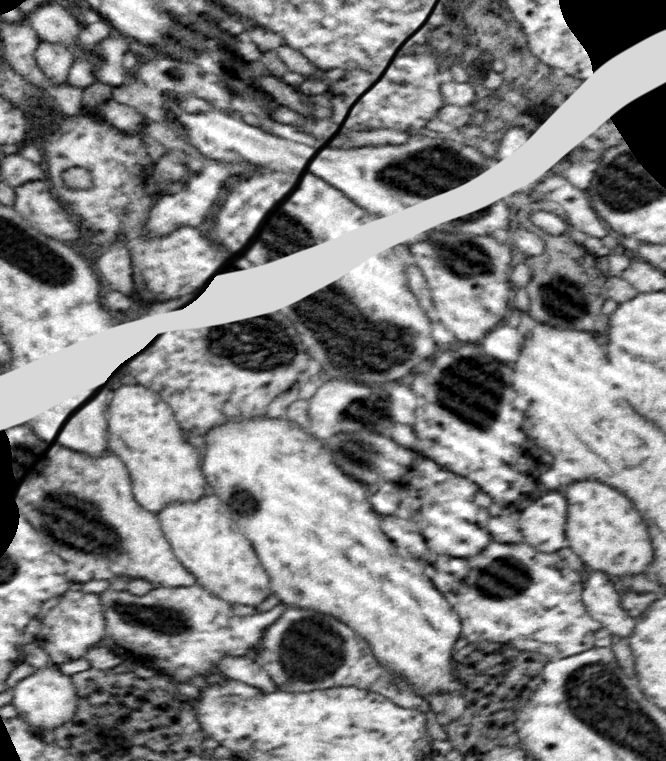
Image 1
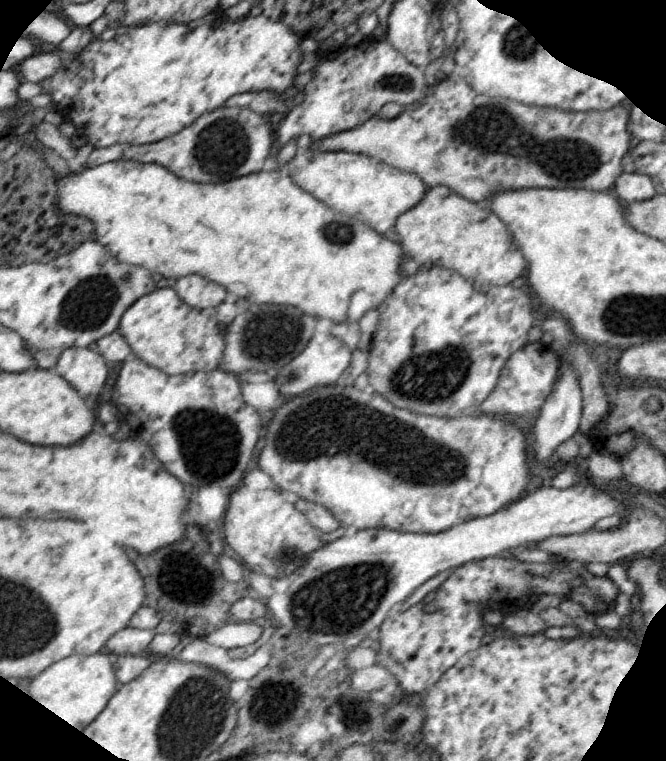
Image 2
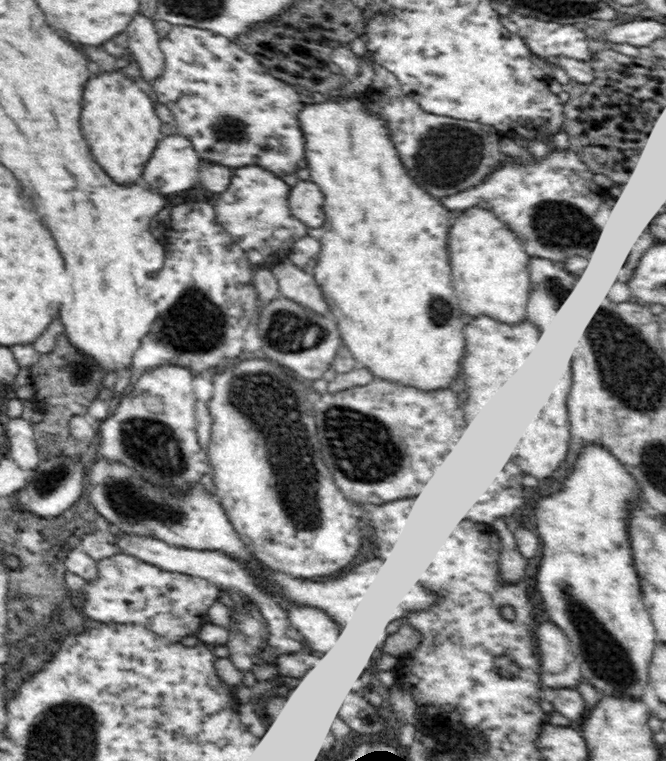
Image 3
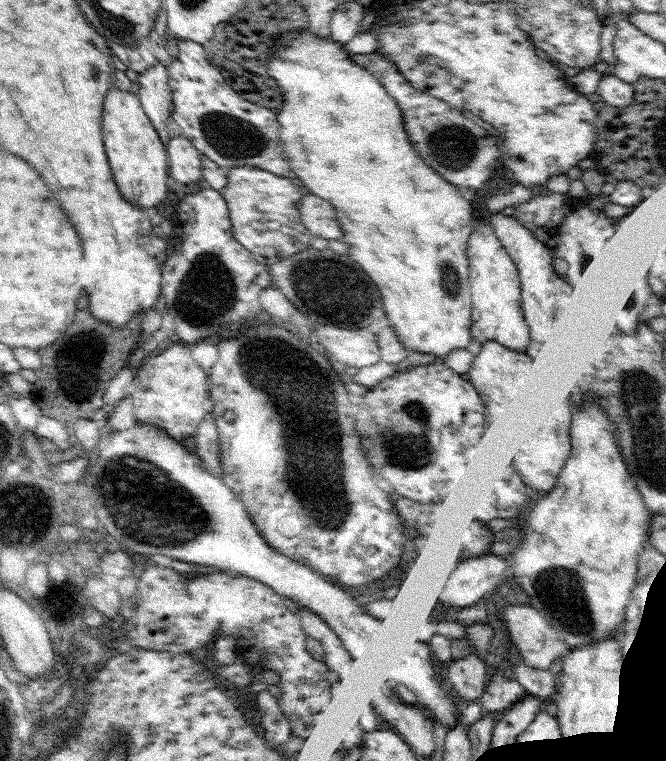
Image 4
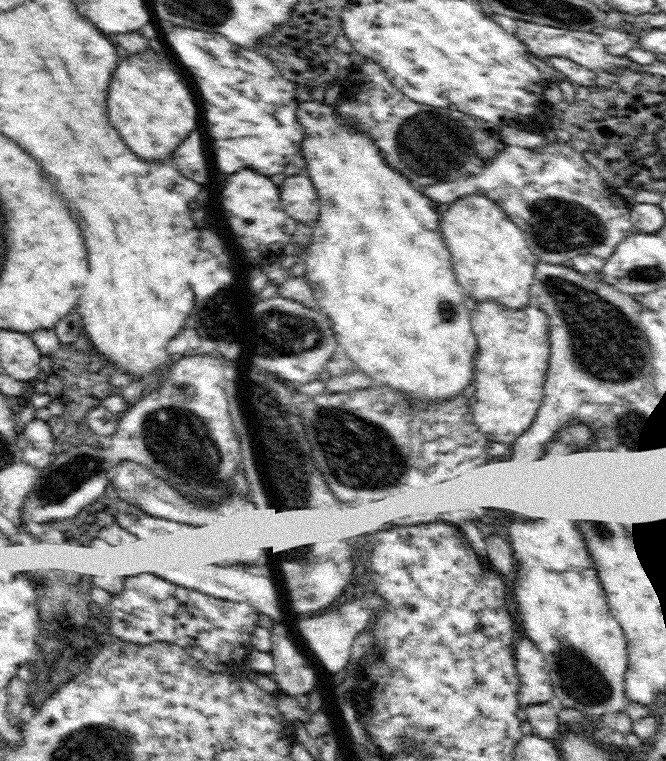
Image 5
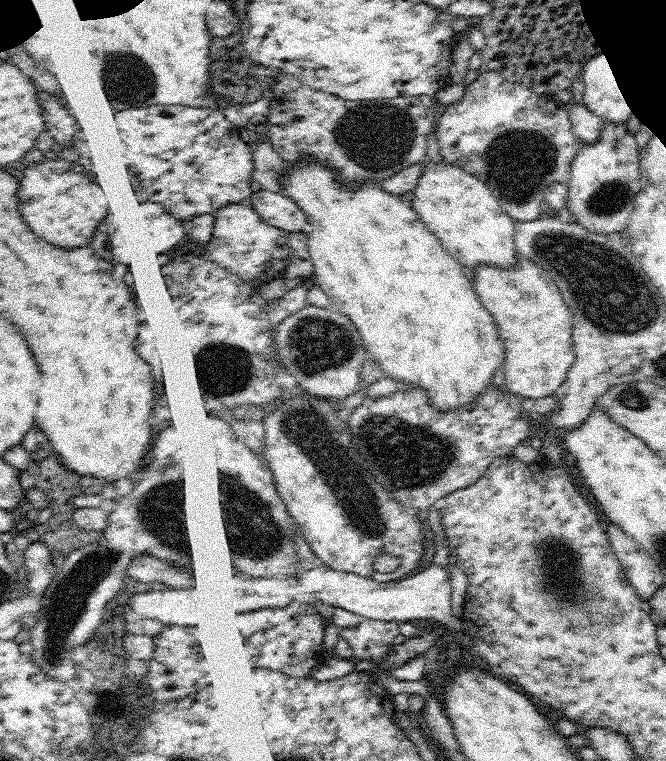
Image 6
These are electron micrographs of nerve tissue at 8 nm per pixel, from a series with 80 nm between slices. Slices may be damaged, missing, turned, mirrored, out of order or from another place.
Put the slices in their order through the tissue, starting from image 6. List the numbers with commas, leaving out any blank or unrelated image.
6, 5, 3, 1, 2, 4

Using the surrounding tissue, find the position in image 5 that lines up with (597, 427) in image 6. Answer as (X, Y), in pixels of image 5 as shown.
(549, 544)

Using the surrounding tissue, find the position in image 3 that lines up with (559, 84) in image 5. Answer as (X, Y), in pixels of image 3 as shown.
(555, 80)

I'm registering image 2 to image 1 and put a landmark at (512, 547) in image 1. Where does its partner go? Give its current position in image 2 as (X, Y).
(99, 339)

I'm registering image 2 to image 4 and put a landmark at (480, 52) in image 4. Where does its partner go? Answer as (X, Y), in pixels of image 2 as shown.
(160, 68)

